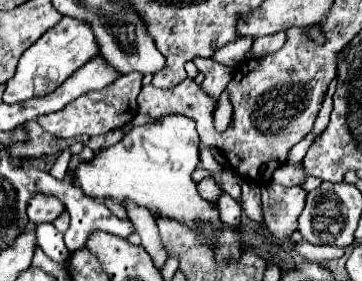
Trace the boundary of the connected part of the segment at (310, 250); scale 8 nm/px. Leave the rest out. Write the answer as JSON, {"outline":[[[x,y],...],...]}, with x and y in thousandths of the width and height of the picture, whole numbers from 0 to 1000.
{"outline":[[[834,851],[812,868],[812,886],[848,929],[898,929],[936,922],[950,904],[950,886],[912,872],[862,872],[851,858]]]}

